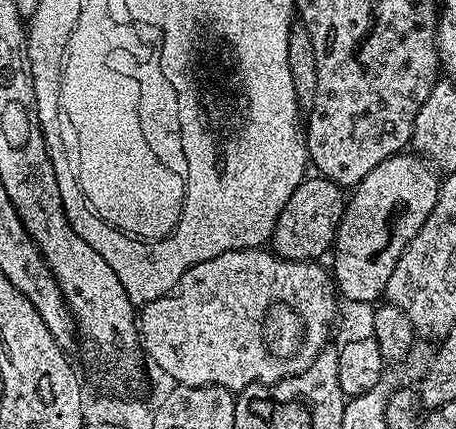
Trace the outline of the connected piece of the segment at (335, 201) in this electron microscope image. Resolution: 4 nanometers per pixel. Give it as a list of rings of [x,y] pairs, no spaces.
[[[320,176],[306,177],[291,192],[291,200],[283,204],[283,212],[279,212],[279,220],[273,229],[271,249],[279,258],[296,262],[321,260],[332,251],[337,240],[337,229],[341,217],[345,215],[347,194],[342,187],[335,185],[330,178]]]

